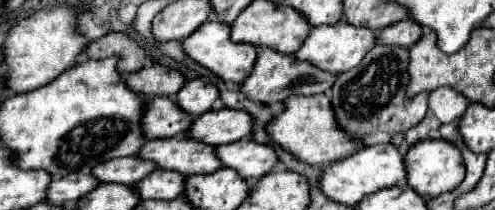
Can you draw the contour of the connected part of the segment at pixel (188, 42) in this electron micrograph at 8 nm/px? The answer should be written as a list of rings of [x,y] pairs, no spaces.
[[[207,20],[201,28],[197,28],[189,38],[183,40],[183,48],[189,58],[213,70],[225,82],[235,82],[235,84],[241,84],[251,74],[257,56],[257,46],[245,42],[231,42],[231,28],[219,24],[217,20]]]

